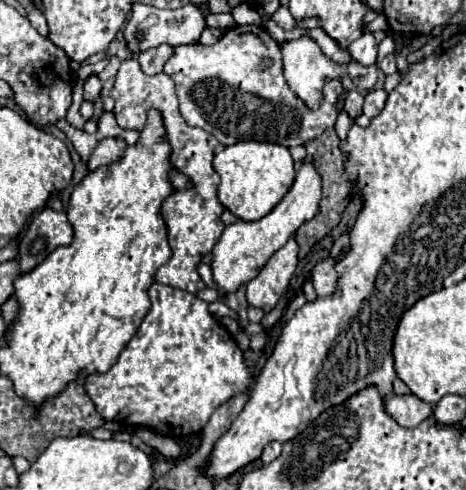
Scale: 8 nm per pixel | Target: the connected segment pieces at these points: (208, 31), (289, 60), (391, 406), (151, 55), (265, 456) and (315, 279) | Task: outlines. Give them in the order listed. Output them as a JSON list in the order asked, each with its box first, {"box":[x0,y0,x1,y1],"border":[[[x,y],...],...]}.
[{"box":[199,28,223,45],"border":[[[206,28],[199,39],[199,43],[203,45],[215,44],[223,35],[223,31],[217,28]]]},{"box":[281,38,377,110],"border":[[[299,38],[299,40],[291,40],[291,42],[285,42],[281,44],[281,52],[283,52],[283,64],[285,64],[285,80],[287,84],[291,86],[291,90],[305,102],[307,108],[311,110],[317,110],[323,102],[323,86],[327,80],[331,78],[343,78],[349,76],[358,90],[364,90],[369,92],[375,82],[377,82],[377,66],[361,66],[361,64],[353,64],[353,62],[347,62],[347,64],[339,64],[339,62],[333,62],[331,58],[327,58],[321,49],[315,42],[311,42],[309,38]]]},{"box":[385,394,433,428],"border":[[[413,394],[407,396],[391,396],[385,398],[385,410],[395,418],[395,422],[403,428],[415,428],[425,418],[433,414],[433,404],[415,398]]]},{"box":[139,44,173,76],"border":[[[163,44],[161,48],[151,48],[151,50],[143,52],[143,54],[139,56],[141,70],[143,70],[145,74],[149,74],[149,76],[163,72],[163,64],[169,60],[171,54],[173,54],[173,46],[167,46],[167,44]]]},{"box":[261,442,281,464],"border":[[[271,442],[271,444],[265,446],[265,450],[263,450],[263,454],[261,454],[261,460],[263,460],[265,464],[269,464],[269,462],[273,462],[275,458],[279,458],[279,454],[281,454],[281,442]]]},{"box":[311,256,337,296],"border":[[[333,256],[321,260],[313,270],[311,270],[311,282],[317,290],[319,296],[329,296],[337,290],[337,270],[335,270],[337,260]]]}]

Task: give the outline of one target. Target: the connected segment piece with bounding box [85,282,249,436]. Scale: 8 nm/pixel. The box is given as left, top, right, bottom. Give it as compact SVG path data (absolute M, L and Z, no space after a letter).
M157 282L149 288L149 298L151 310L143 318L137 334L129 340L117 362L105 374L93 374L85 380L85 390L105 420L145 426L163 436L185 436L199 432L219 404L225 404L237 392L247 388L249 368L243 362L241 348L235 344L227 328L211 316L205 300Z

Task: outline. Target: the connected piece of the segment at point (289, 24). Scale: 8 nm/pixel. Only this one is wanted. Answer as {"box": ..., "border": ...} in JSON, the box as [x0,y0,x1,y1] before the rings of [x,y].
{"box":[273,8,297,30],"border":[[[279,8],[275,14],[273,14],[273,20],[277,22],[277,26],[281,26],[283,30],[293,30],[297,26],[295,18],[291,16],[291,12],[287,8]]]}

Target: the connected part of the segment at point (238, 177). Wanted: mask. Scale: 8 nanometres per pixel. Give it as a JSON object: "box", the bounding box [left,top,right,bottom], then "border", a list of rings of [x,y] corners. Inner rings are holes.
{"box":[213,142,295,220],"border":[[[237,142],[215,154],[213,168],[219,174],[219,202],[241,220],[259,220],[273,210],[293,184],[295,170],[289,150],[269,142]]]}

